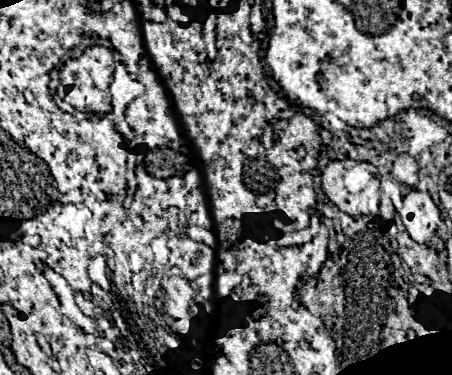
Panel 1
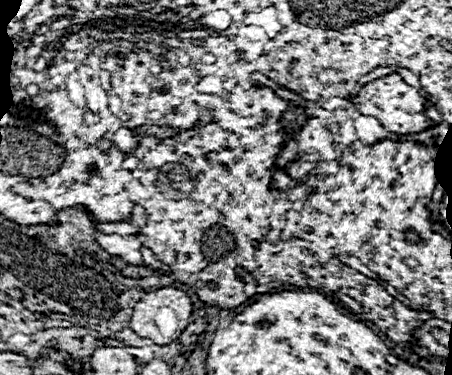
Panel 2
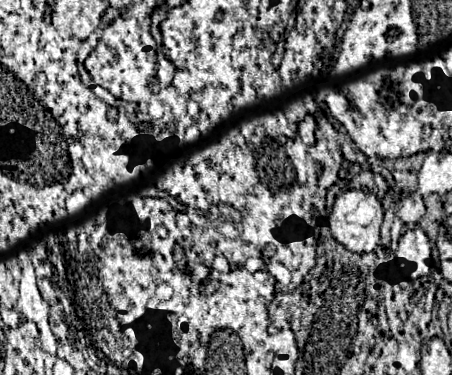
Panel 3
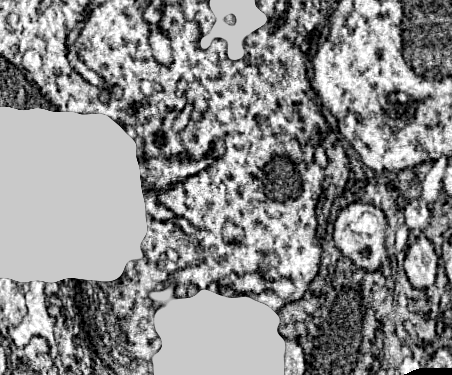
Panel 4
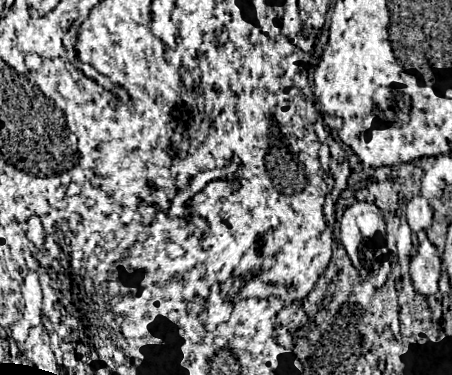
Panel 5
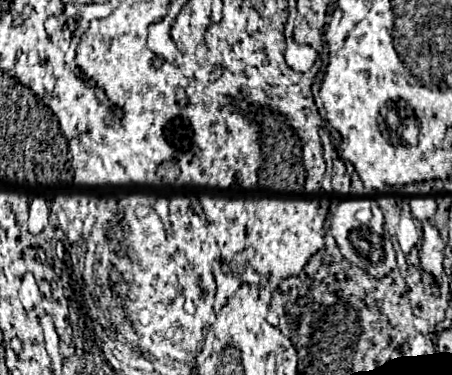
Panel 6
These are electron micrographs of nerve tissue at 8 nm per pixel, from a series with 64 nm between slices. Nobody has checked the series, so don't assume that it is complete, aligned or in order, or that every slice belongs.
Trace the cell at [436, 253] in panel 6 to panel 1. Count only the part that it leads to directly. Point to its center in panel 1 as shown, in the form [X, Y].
[421, 215]

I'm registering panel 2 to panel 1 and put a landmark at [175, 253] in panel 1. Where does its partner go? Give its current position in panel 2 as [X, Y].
[194, 95]

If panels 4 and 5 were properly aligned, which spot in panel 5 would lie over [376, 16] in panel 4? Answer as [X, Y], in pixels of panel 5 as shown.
[369, 20]

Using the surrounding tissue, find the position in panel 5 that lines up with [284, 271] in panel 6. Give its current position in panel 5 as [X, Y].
[296, 289]

